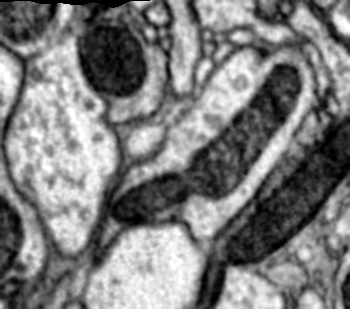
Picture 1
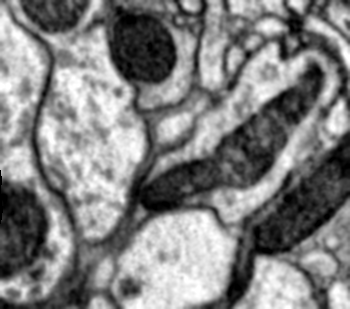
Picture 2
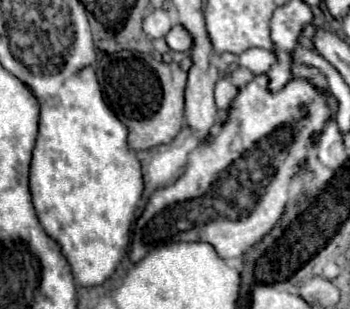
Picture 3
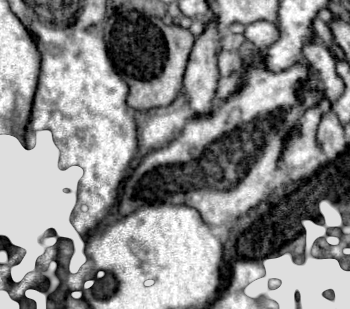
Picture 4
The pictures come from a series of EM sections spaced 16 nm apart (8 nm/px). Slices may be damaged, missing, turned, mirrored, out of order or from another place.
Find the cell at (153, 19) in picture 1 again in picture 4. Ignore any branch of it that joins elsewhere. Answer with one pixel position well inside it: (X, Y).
(193, 4)

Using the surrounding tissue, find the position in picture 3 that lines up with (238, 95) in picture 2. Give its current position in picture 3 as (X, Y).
(229, 129)

